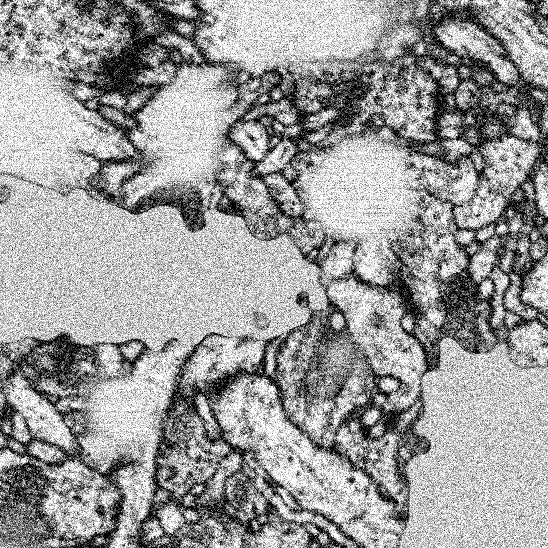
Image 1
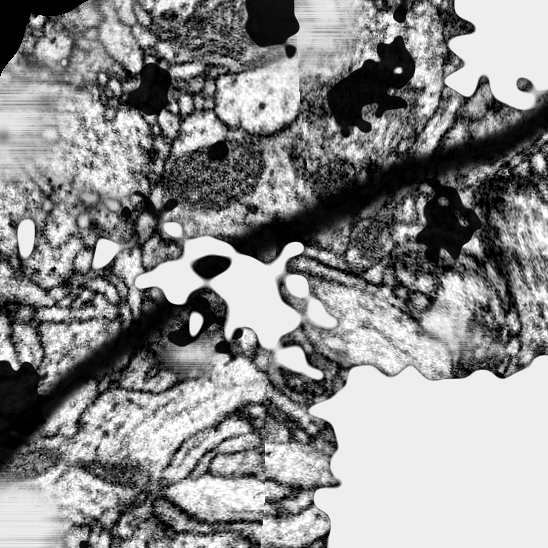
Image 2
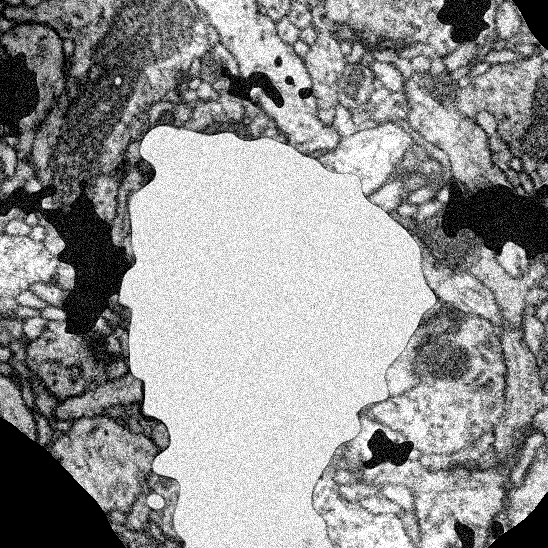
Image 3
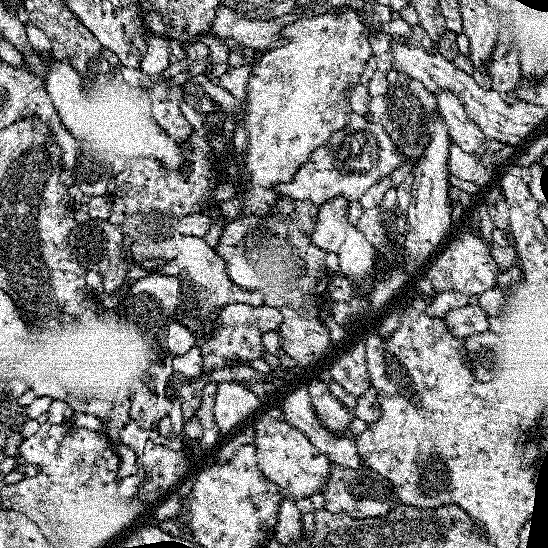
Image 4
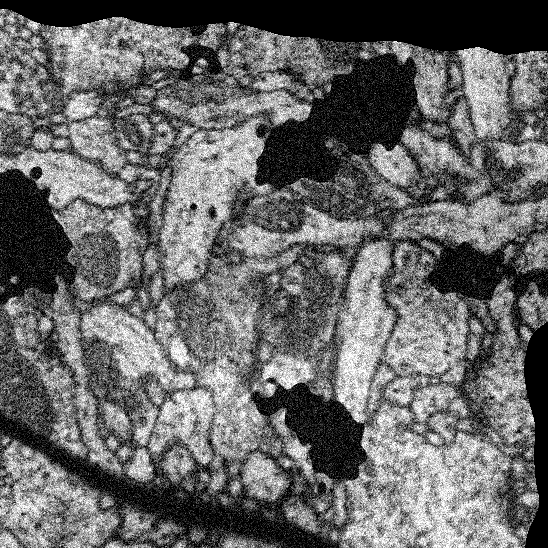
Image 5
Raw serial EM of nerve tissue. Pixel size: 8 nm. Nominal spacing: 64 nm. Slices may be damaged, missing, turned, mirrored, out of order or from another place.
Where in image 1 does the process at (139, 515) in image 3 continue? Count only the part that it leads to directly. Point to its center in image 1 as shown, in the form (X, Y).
(379, 93)

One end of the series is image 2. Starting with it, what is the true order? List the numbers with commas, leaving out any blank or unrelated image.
2, 4, 5, 3, 1

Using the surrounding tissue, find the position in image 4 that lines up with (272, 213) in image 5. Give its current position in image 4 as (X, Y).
(349, 151)

